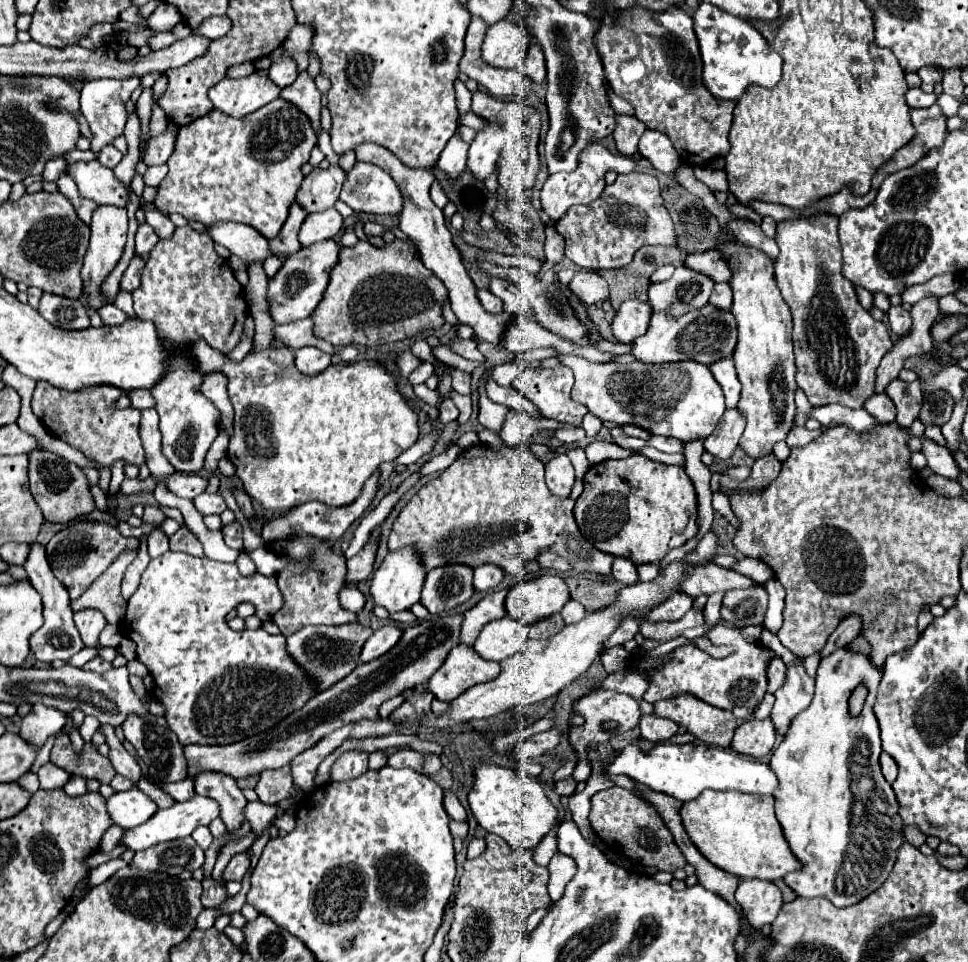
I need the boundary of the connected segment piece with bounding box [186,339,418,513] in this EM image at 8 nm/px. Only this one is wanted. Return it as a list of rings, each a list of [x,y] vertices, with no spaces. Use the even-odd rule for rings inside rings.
[[[204,339],[188,343],[186,355],[190,359],[194,359],[194,363],[200,367],[202,375],[224,373],[228,377],[228,395],[230,395],[230,401],[234,405],[234,437],[230,439],[228,457],[234,463],[236,475],[244,483],[246,493],[250,497],[258,499],[264,509],[272,509],[272,511],[280,511],[282,513],[282,511],[290,511],[290,509],[294,509],[294,507],[298,507],[298,505],[302,505],[306,501],[314,501],[314,499],[322,501],[322,503],[326,503],[330,507],[348,505],[348,503],[352,503],[360,495],[360,489],[364,487],[364,481],[380,467],[380,463],[394,461],[402,451],[406,451],[408,447],[412,447],[416,443],[416,439],[418,439],[418,415],[406,403],[406,399],[400,395],[396,379],[384,369],[384,365],[380,361],[368,361],[368,359],[364,359],[364,361],[356,361],[356,363],[350,363],[350,365],[330,363],[328,369],[324,369],[318,375],[304,375],[304,373],[300,373],[296,369],[296,365],[294,365],[294,353],[288,347],[266,347],[266,349],[258,351],[258,353],[248,353],[242,361],[232,361],[232,359],[228,359],[226,353],[222,353],[218,349],[212,349]],[[264,429],[270,433],[268,437],[264,437]]]

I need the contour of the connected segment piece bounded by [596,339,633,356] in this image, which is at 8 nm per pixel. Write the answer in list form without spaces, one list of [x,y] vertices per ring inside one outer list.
[[[601,339],[600,341],[597,342],[596,345],[599,349],[602,349],[602,351],[612,353],[616,356],[630,353],[633,346],[632,343],[628,344],[613,343],[605,339]]]

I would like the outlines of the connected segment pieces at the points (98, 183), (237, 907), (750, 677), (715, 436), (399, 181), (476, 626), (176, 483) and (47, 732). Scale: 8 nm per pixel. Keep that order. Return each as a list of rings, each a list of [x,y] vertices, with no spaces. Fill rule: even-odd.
[[[100,161],[72,163],[68,165],[68,175],[74,177],[80,193],[100,205],[126,207],[132,189],[124,185],[112,169],[104,167]]]
[[[250,871],[246,873],[246,877],[244,877],[244,881],[241,881],[241,885],[242,889],[238,895],[227,898],[222,905],[216,907],[217,909],[220,909],[222,914],[231,914],[236,911],[241,911],[246,902],[248,889],[250,889]]]
[[[718,627],[708,633],[708,639],[714,645],[732,645],[732,647],[736,647],[736,653],[732,653],[724,659],[714,659],[708,653],[704,653],[702,649],[698,649],[694,643],[686,643],[660,657],[632,655],[628,661],[628,669],[646,673],[648,683],[650,683],[646,693],[642,695],[642,699],[648,703],[656,703],[660,699],[674,699],[678,695],[694,695],[696,699],[700,699],[708,705],[730,711],[736,719],[752,717],[754,709],[764,699],[766,683],[768,683],[766,669],[768,669],[768,663],[772,661],[774,653],[758,647],[756,643],[748,643],[738,629]]]
[[[728,409],[720,419],[720,425],[704,441],[704,451],[708,451],[720,461],[728,461],[734,449],[738,447],[742,431],[744,431],[744,417],[740,417],[738,409]]]
[[[376,143],[360,145],[360,149],[356,149],[356,157],[358,157],[358,161],[380,165],[386,173],[392,175],[392,179],[404,193],[404,213],[400,213],[400,229],[404,231],[404,235],[408,235],[412,241],[416,241],[416,245],[420,245],[420,257],[422,257],[424,265],[428,265],[428,269],[432,269],[436,273],[436,277],[440,277],[444,281],[444,285],[448,289],[452,311],[456,313],[458,321],[464,325],[470,325],[478,339],[494,343],[494,345],[502,345],[502,335],[508,329],[508,325],[514,321],[514,317],[506,311],[488,313],[480,305],[480,301],[476,297],[476,285],[472,283],[466,265],[462,263],[462,255],[452,241],[452,233],[446,229],[442,209],[438,209],[430,199],[430,185],[434,181],[434,175],[426,169],[408,169],[406,165],[402,165],[402,161],[396,155],[392,155],[384,147],[378,147]]]
[[[506,589],[500,591],[492,591],[488,593],[478,605],[474,605],[472,609],[468,609],[464,613],[464,621],[462,621],[462,633],[460,633],[460,643],[464,645],[472,645],[480,633],[480,629],[494,621],[501,619],[507,612],[505,609]]]
[[[174,473],[168,475],[164,479],[164,485],[168,491],[172,491],[178,497],[186,497],[186,499],[194,499],[196,495],[206,491],[208,481],[200,475],[188,475],[188,473]]]
[[[34,703],[30,713],[22,717],[22,729],[20,735],[26,741],[32,741],[32,745],[42,747],[46,743],[46,739],[60,731],[66,725],[66,713],[54,709],[54,707],[46,707],[42,703]]]

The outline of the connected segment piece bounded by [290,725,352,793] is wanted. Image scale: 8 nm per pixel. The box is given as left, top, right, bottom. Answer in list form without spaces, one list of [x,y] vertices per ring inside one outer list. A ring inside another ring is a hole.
[[[346,725],[344,729],[336,729],[336,733],[330,733],[328,737],[324,737],[324,741],[316,743],[312,749],[306,749],[304,753],[296,755],[290,763],[294,785],[310,793],[314,789],[314,777],[316,777],[318,765],[348,739],[350,731],[352,731],[352,725]]]

